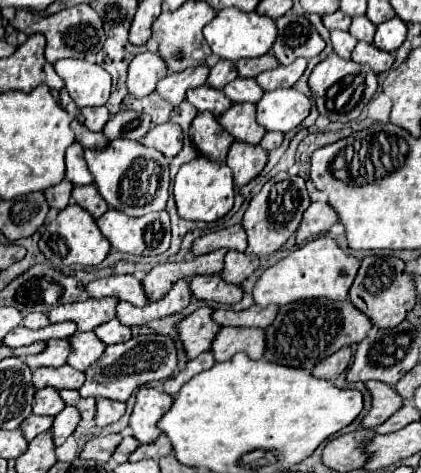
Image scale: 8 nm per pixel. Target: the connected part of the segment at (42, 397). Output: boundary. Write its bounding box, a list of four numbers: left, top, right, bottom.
[33,388,65,416]

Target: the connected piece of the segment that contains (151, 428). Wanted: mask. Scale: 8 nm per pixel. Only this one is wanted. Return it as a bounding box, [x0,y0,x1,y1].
[129,386,173,444]

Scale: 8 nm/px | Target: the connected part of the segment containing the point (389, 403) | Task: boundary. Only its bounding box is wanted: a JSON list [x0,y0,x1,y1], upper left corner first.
[363,380,403,428]

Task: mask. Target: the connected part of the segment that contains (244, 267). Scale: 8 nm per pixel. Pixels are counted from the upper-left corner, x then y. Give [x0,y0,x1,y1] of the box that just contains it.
[221,252,259,284]

